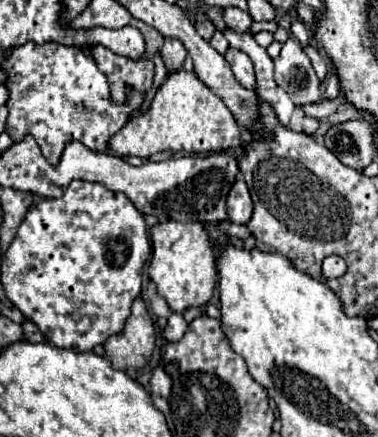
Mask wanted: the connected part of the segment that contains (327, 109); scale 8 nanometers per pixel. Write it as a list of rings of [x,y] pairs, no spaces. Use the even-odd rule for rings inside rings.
[[[341,93],[341,97],[339,97],[339,99],[335,99],[335,101],[323,99],[323,101],[319,101],[319,103],[303,105],[301,109],[303,109],[303,113],[305,113],[307,117],[315,117],[315,119],[325,119],[325,117],[329,117],[331,113],[335,113],[335,111],[337,111],[337,105],[339,105],[341,101],[343,101],[343,93]]]

